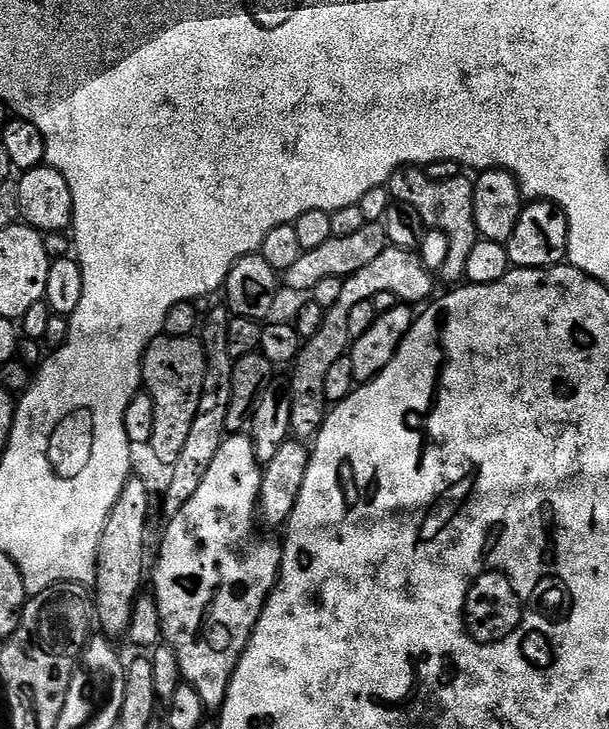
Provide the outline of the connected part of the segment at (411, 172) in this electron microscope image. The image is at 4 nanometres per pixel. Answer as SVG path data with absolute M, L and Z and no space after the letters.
M405 166L397 170L386 185L388 195L395 203L414 206L425 229L441 232L448 239L450 252L446 254L446 263L438 274L439 279L444 279L448 286L459 285L464 280L466 261L478 239L474 222L474 183L465 176L459 174L445 181L435 181L427 176L423 167Z

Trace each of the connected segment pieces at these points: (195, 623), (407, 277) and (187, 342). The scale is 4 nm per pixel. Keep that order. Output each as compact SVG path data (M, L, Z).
M232 434L225 438L222 446L218 446L218 454L214 454L214 462L206 469L206 478L202 478L194 498L167 521L160 557L156 560L156 569L150 572L150 588L152 584L151 591L159 607L161 635L175 650L183 681L198 690L198 698L202 698L208 710L224 707L232 672L242 658L264 603L280 576L281 545L256 536L261 471L251 435Z
M389 246L374 262L367 264L358 274L347 277L342 286L342 294L334 306L326 309L322 327L314 338L303 341L300 352L296 356L295 364L291 365L292 381L287 381L288 397L290 398L290 426L291 435L301 442L311 441L320 433L324 425L324 417L330 405L326 397L326 374L334 362L344 357L350 348L350 337L347 332L347 322L350 310L360 302L372 300L376 294L389 293L397 296L400 302L409 306L423 305L433 295L433 273L420 261L416 252L398 250Z
M159 335L152 339L144 351L142 384L146 394L154 402L154 434L150 451L160 464L171 466L178 462L178 454L186 447L194 414L198 414L198 402L202 398L202 382L206 378L204 346L196 336L174 338Z

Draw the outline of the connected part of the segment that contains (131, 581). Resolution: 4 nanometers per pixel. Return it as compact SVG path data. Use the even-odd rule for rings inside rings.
M129 478L126 482L126 486L120 490L118 494L118 502L112 504L112 509L110 510L110 518L104 520L104 529L102 530L102 538L98 542L98 558L96 559L96 583L94 585L94 591L96 591L96 596L94 592L94 620L95 623L100 623L99 631L103 635L109 638L117 638L116 636L123 637L127 633L128 627L130 626L130 614L134 610L136 605L137 596L141 595L143 586L146 584L146 568L144 572L144 531L148 528L148 488L143 484L142 481L136 480L136 478Z

